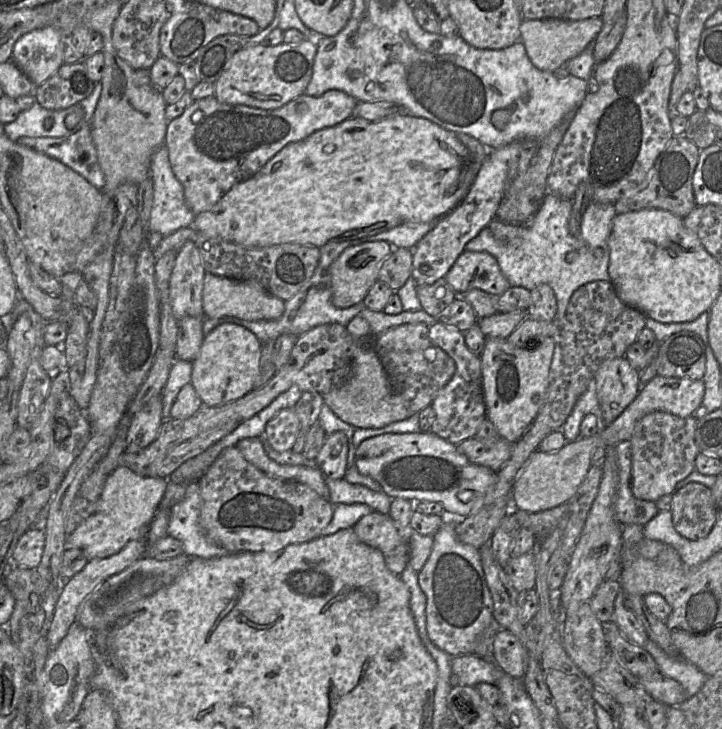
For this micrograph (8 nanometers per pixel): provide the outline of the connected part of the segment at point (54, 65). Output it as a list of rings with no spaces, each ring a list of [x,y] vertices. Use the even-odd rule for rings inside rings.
[[[56,28],[36,29],[16,41],[11,61],[38,86],[64,64],[65,47],[65,38]]]

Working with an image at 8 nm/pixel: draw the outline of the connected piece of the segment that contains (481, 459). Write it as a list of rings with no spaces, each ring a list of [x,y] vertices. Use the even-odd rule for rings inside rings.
[[[473,437],[456,446],[470,462],[497,472],[511,457],[514,444],[502,438],[496,441],[482,441]]]

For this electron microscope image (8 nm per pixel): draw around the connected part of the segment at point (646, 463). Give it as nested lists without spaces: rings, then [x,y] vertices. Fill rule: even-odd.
[[[662,411],[651,412],[637,422],[630,438],[631,490],[636,498],[655,502],[664,495],[672,495],[676,484],[695,471],[695,459],[700,453],[695,442],[696,423],[693,416],[680,418]]]

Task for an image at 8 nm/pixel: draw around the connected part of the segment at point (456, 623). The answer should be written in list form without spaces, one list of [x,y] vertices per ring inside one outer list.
[[[447,518],[433,536],[432,551],[418,573],[418,584],[426,596],[426,627],[431,642],[452,657],[475,654],[484,630],[493,621],[493,599],[482,567],[480,550],[461,542],[455,533],[458,518]]]

